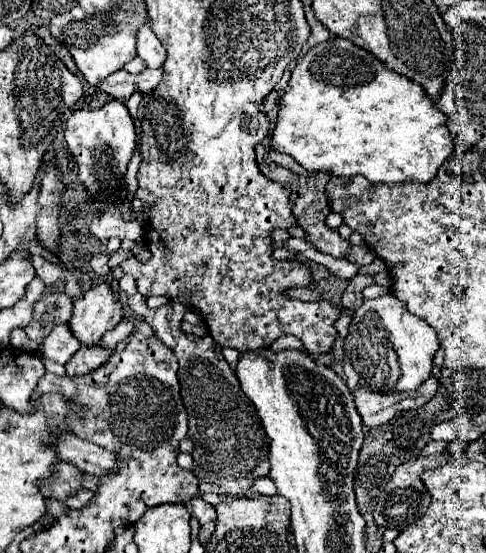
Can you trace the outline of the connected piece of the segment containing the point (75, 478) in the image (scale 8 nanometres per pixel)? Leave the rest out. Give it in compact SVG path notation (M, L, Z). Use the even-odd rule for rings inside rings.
M59 461L51 473L49 479L43 479L39 483L39 491L45 497L55 497L59 501L65 501L69 495L81 489L81 471L75 469L67 461Z

